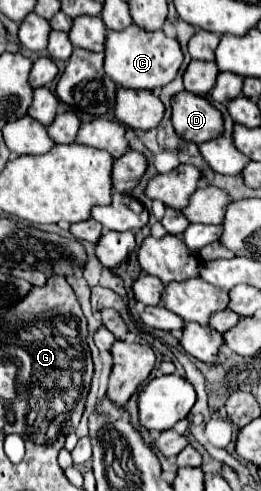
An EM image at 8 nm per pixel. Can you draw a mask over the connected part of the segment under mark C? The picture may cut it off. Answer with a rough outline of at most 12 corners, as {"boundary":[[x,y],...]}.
{"boundary":[[131,25],[109,31],[105,73],[157,89],[183,63],[177,39]]}

